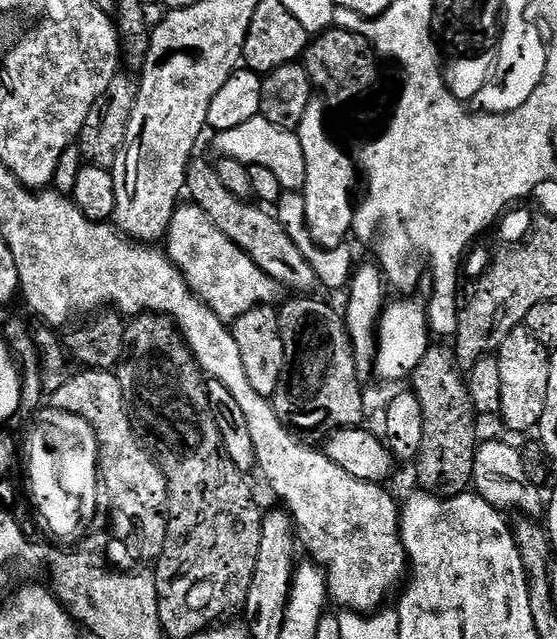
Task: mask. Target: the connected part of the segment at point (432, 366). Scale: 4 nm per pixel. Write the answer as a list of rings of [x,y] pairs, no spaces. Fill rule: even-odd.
[[[432,345],[409,376],[410,390],[421,403],[421,449],[413,460],[418,490],[436,495],[439,499],[452,499],[468,494],[472,486],[475,460],[475,419],[477,412],[467,392],[467,380],[455,362],[455,352],[450,346]]]

